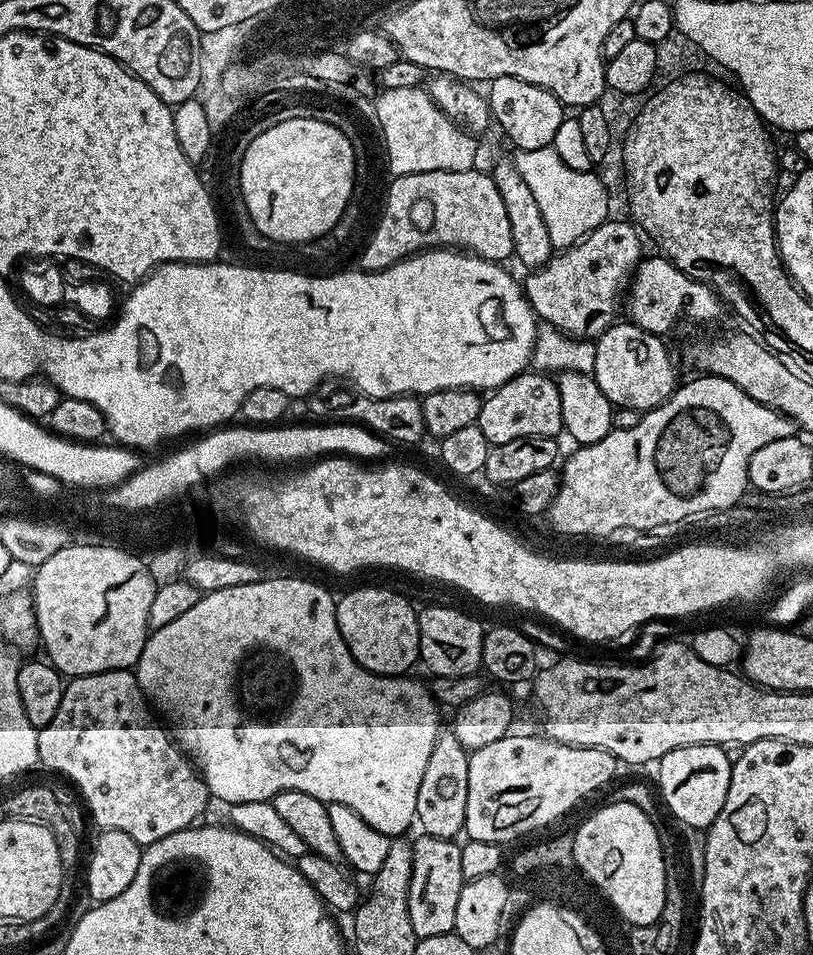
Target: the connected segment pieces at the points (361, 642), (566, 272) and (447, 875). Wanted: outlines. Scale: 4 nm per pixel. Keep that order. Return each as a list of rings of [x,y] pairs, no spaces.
[[[356,588],[336,600],[338,630],[350,654],[379,676],[402,676],[420,658],[418,612],[404,596],[388,588]]]
[[[604,221],[599,226],[597,226],[595,230],[590,233],[590,235],[580,240],[579,243],[572,245],[571,248],[563,249],[562,251],[555,253],[553,257],[543,265],[543,267],[539,269],[533,269],[530,273],[526,274],[528,276],[525,282],[523,280],[522,287],[525,292],[525,299],[527,300],[527,303],[531,305],[534,313],[536,313],[537,317],[541,321],[553,325],[563,333],[576,339],[596,339],[598,336],[604,333],[605,330],[609,328],[609,326],[615,323],[615,320],[617,319],[616,314],[618,312],[618,296],[621,291],[622,294],[629,287],[636,267],[644,256],[644,253],[642,253],[642,242],[640,239],[642,239],[641,233],[635,228],[633,223],[630,223],[629,221]]]
[[[417,836],[412,840],[414,866],[408,894],[410,922],[417,938],[434,938],[434,934],[446,934],[456,927],[454,913],[458,911],[458,894],[462,894],[462,886],[466,883],[462,874],[462,854],[455,839]]]

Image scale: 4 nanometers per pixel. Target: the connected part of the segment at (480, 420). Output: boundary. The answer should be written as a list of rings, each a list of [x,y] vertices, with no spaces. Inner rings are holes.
[[[541,371],[519,372],[510,382],[491,389],[481,399],[480,413],[475,422],[486,434],[489,445],[514,442],[514,438],[559,437],[565,431],[559,386],[551,375]]]

